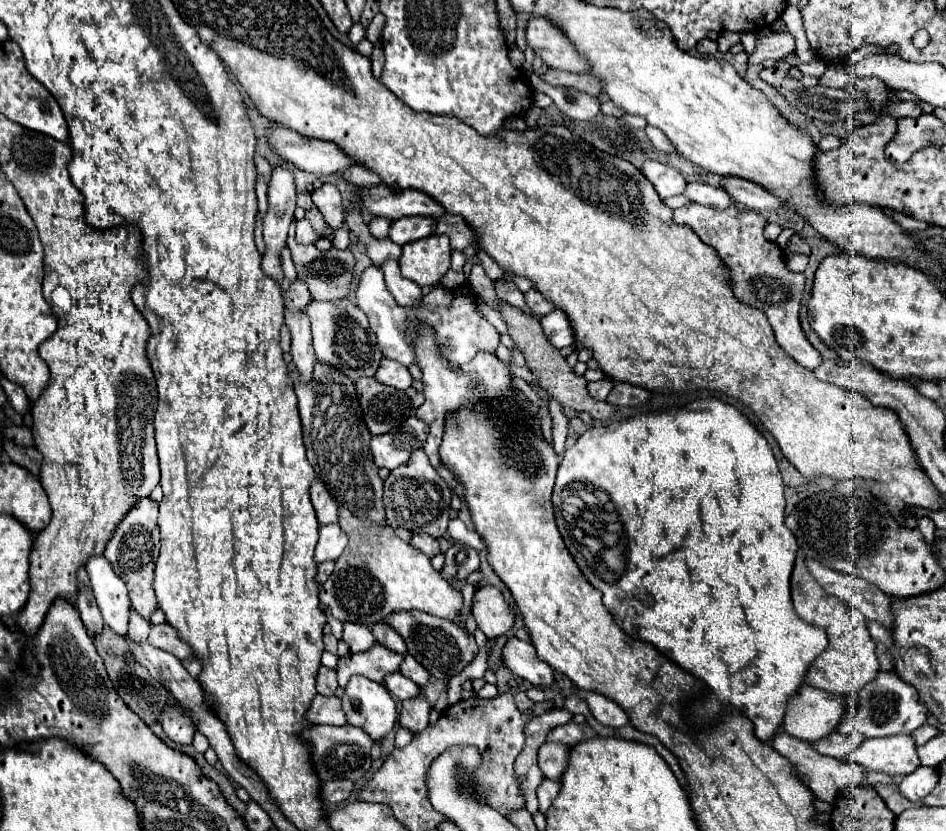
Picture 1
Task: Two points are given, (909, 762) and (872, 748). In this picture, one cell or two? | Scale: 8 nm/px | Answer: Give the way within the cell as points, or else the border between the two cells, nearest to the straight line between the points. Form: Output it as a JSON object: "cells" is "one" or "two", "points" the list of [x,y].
{"cells":"one","points":[[891,757]]}

